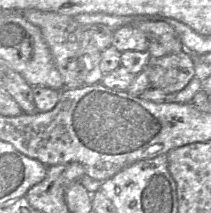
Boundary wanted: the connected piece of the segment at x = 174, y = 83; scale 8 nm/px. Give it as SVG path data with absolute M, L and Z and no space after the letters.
M187 50L160 58L151 57L143 71L147 73L151 86L166 94L174 94L195 77L194 58Z

